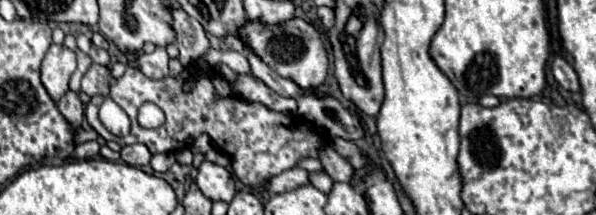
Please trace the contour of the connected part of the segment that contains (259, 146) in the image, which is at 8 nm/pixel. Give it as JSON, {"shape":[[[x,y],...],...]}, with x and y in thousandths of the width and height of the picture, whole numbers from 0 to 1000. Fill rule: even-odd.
{"shape":[[[322,293],[305,321],[299,358],[275,358],[268,377],[248,367],[235,321],[215,312],[211,340],[195,367],[185,405],[185,451],[215,526],[221,563],[221,609],[211,637],[188,628],[164,553],[164,507],[171,488],[171,451],[154,451],[144,488],[144,553],[154,581],[154,600],[164,609],[178,656],[195,656],[201,674],[221,674],[221,665],[242,665],[255,721],[262,712],[285,712],[315,684],[322,647],[346,619],[359,674],[376,702],[383,730],[389,730],[389,786],[393,814],[416,870],[430,879],[433,898],[450,898],[446,842],[480,786],[490,786],[503,740],[527,730],[534,740],[534,702],[547,684],[547,647],[527,609],[510,553],[487,544],[466,516],[450,507],[440,479],[413,470],[399,442],[389,451],[369,451],[359,423],[356,367],[332,330],[332,312]],[[309,377],[322,377],[322,414],[309,423]],[[255,470],[262,479],[275,535],[279,572],[268,600],[228,600],[228,516],[238,479]]]}

